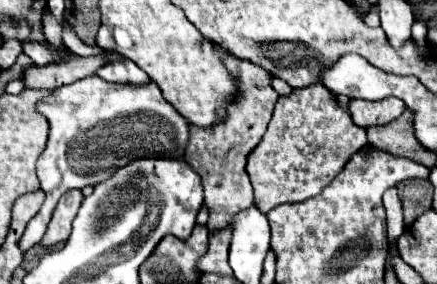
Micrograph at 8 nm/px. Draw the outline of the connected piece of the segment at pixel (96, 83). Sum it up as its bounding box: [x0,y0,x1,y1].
[19,74,189,252]

